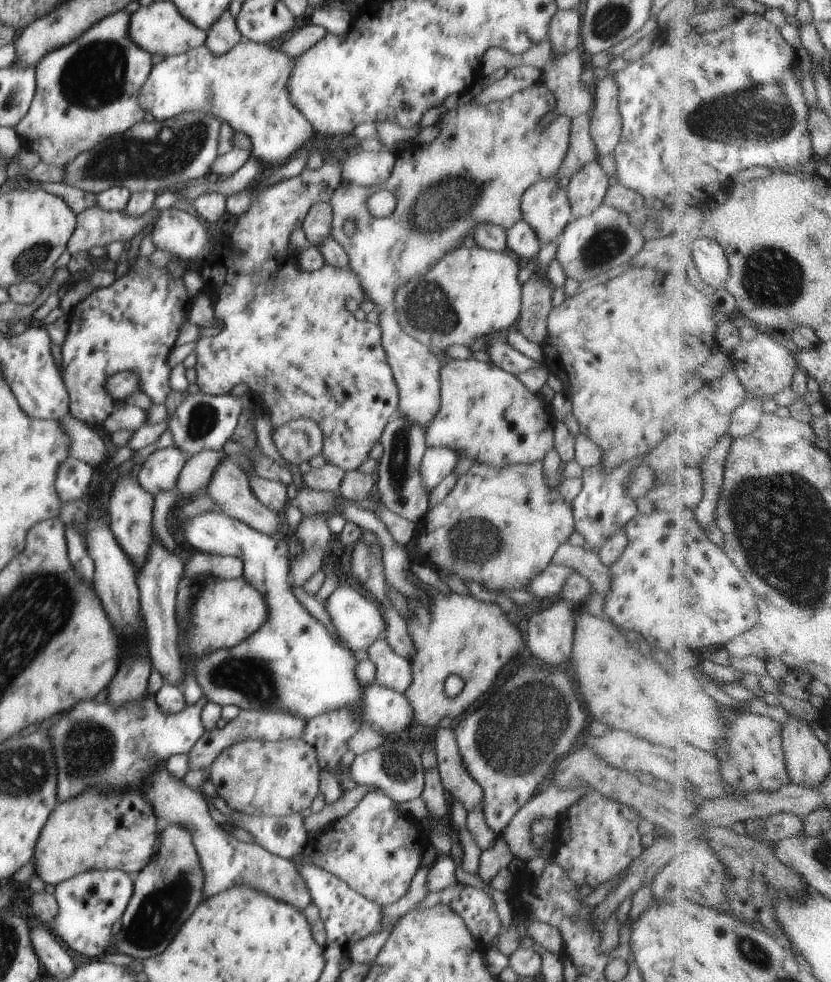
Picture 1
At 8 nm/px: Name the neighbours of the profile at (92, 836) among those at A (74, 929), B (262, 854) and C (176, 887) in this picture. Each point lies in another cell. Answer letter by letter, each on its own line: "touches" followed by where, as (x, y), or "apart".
A: touches (97, 869)
B: touches (151, 806)
C: touches (141, 869)

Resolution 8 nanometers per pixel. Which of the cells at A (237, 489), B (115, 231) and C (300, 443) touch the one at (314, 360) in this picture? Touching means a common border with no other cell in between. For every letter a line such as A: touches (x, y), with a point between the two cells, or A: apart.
A: apart
B: touches (156, 219)
C: touches (309, 419)

